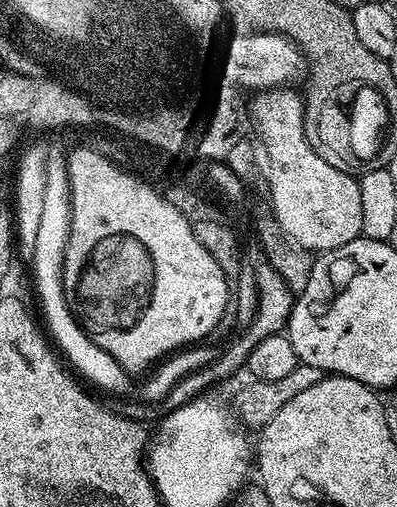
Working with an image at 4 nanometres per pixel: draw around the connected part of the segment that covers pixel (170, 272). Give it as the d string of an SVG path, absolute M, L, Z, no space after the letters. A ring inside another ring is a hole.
M79 147L73 148L67 154L69 193L68 198L71 201L71 217L69 219L69 237L65 247L64 259L64 293L66 303L70 311L76 317L77 323L88 333L88 337L102 349L113 356L124 370L129 374L143 374L149 367L155 366L161 359L185 348L193 343L200 343L205 340L204 337L220 320L224 317L224 308L226 310L230 305L230 281L225 277L222 267L202 247L202 243L196 237L194 225L183 214L180 209L171 200L167 201L156 189L151 189L147 185L147 180L141 179L137 174L128 172L120 168L110 159L104 158L94 151Z

